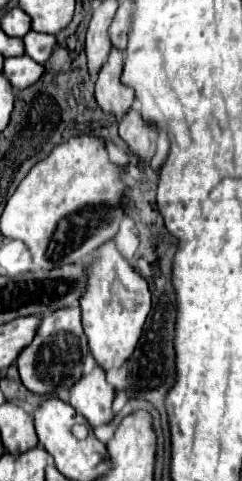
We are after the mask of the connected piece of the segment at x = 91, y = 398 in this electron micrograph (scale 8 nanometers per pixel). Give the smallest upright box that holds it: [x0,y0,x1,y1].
[70,365,114,427]

